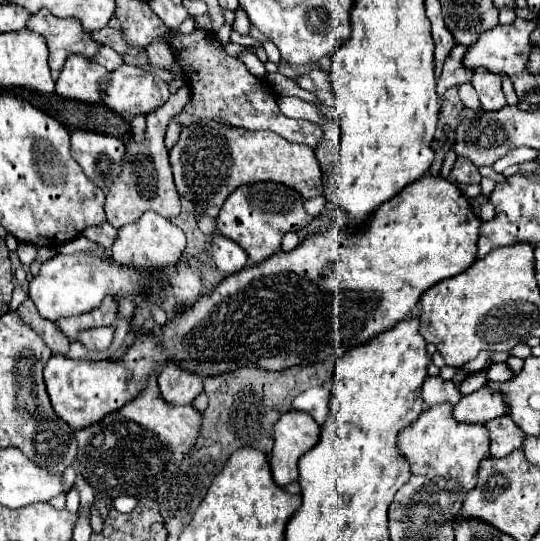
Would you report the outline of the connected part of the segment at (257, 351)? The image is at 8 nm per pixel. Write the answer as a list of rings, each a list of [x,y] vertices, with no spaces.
[[[422,175],[376,209],[364,233],[348,235],[334,225],[322,235],[308,237],[288,253],[278,253],[260,265],[228,275],[218,283],[212,295],[198,299],[196,305],[182,311],[178,319],[166,323],[158,337],[138,335],[126,355],[116,363],[94,361],[84,365],[84,359],[74,361],[64,355],[52,355],[44,367],[44,381],[52,407],[72,429],[82,429],[132,401],[146,387],[148,375],[160,373],[166,361],[180,361],[182,369],[206,377],[238,369],[244,361],[256,363],[262,369],[288,369],[292,365],[320,363],[326,357],[338,357],[342,351],[406,319],[416,309],[422,293],[432,285],[466,271],[476,261],[480,225],[482,219],[456,183],[442,175]]]

